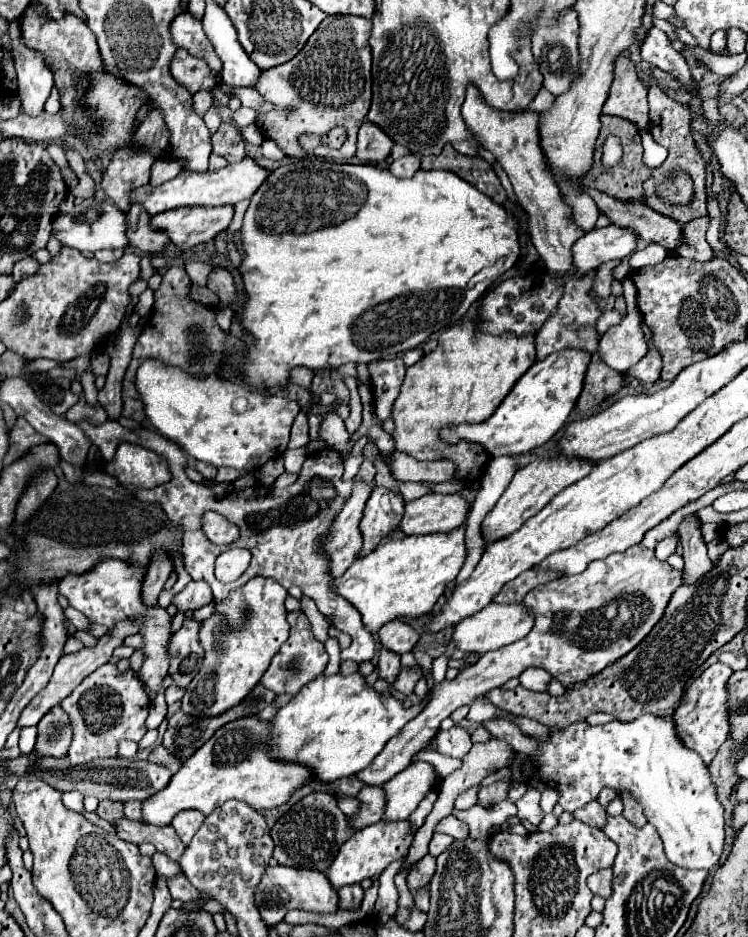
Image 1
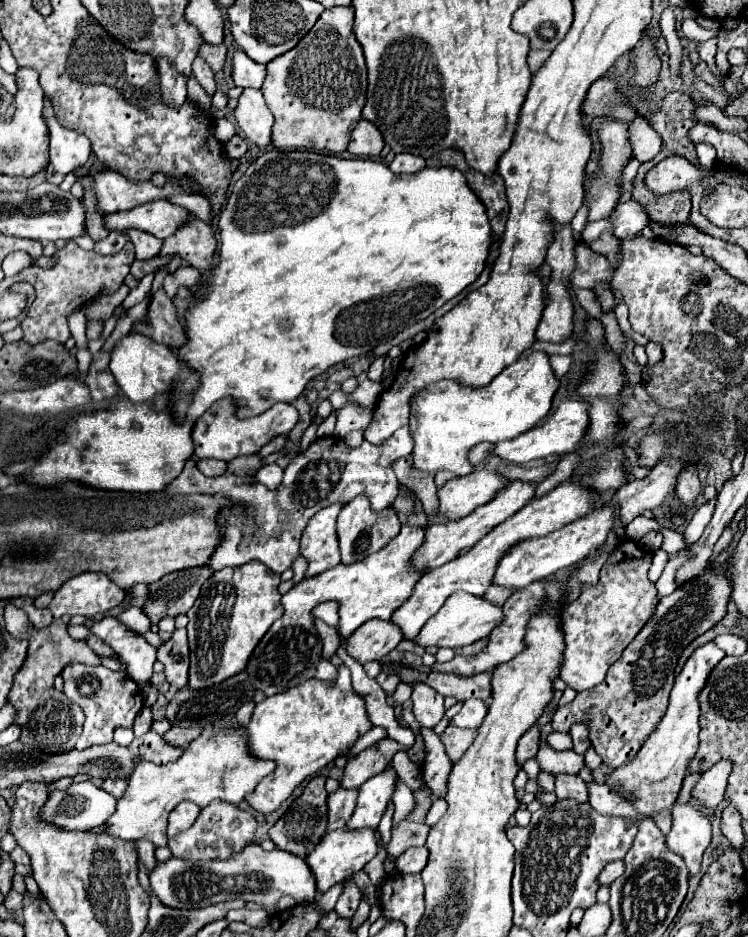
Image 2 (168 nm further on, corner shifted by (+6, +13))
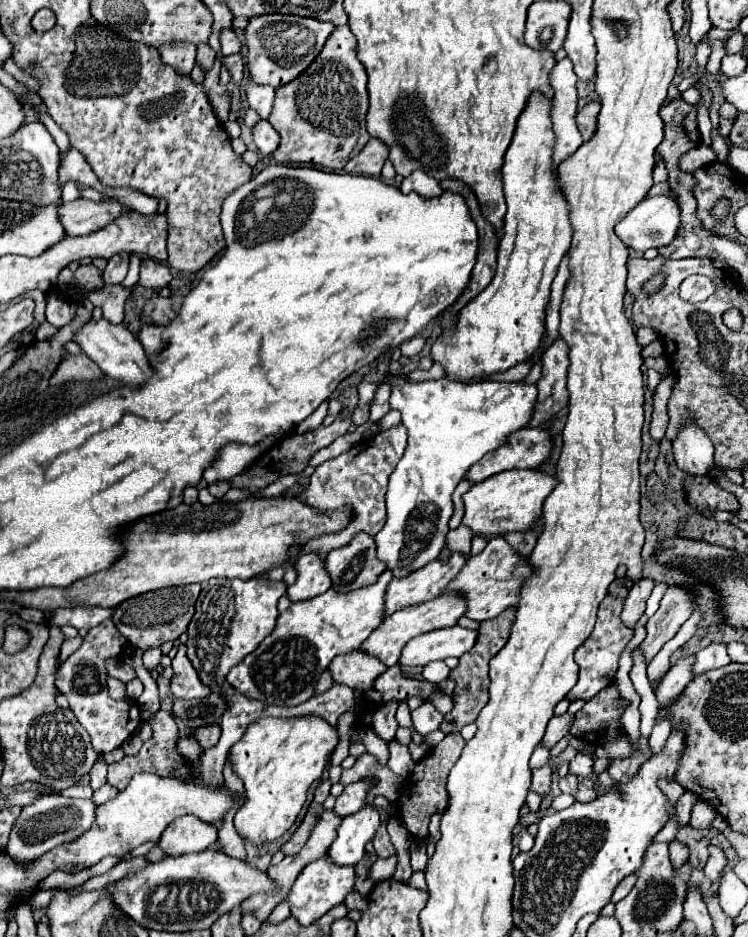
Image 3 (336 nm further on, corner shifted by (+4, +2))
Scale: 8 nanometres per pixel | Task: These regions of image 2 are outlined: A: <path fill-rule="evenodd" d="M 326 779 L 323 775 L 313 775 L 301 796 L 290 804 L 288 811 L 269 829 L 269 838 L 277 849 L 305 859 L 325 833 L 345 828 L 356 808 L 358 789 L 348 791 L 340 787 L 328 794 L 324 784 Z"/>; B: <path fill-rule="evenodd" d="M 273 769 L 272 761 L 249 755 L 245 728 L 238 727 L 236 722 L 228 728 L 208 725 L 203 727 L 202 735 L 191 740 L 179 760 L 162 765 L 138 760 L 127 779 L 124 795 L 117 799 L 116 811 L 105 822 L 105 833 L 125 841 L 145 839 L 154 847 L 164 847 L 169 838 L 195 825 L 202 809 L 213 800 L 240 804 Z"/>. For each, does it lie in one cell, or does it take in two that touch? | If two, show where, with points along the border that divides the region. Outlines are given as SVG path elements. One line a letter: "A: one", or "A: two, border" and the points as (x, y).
A: two, border (328, 794), (326, 796), (326, 832)
B: two, border (202, 808), (192, 800), (182, 801), (166, 818), (166, 837), (168, 839)

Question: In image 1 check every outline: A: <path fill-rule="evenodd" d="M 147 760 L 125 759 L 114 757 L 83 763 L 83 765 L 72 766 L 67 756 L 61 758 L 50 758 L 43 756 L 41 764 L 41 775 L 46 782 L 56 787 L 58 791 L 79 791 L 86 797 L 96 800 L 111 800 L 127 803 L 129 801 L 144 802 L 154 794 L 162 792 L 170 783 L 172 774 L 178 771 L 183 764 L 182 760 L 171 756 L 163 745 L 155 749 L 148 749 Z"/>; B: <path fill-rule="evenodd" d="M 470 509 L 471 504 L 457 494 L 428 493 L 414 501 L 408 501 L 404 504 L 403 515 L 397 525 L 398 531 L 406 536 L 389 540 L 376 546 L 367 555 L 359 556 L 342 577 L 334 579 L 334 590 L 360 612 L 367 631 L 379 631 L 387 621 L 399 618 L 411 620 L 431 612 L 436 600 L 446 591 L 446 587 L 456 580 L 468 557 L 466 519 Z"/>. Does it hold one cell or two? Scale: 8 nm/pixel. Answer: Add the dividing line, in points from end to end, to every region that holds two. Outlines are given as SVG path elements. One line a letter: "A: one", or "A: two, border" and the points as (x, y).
A: two, border (147, 759), (149, 762), (165, 766), (172, 773)
B: two, border (465, 522), (447, 531), (417, 535), (409, 534), (406, 536)

